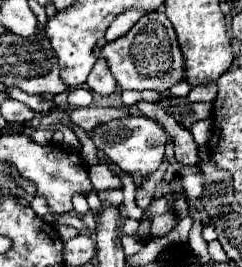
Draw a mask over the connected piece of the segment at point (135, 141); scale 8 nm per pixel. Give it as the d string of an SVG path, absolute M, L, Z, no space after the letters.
M127 116L119 120L111 120L107 124L101 124L95 134L93 142L97 148L101 148L123 172L129 172L133 176L141 174L141 178L147 178L153 174L163 158L165 158L165 146L167 146L167 132L161 124L147 116Z

